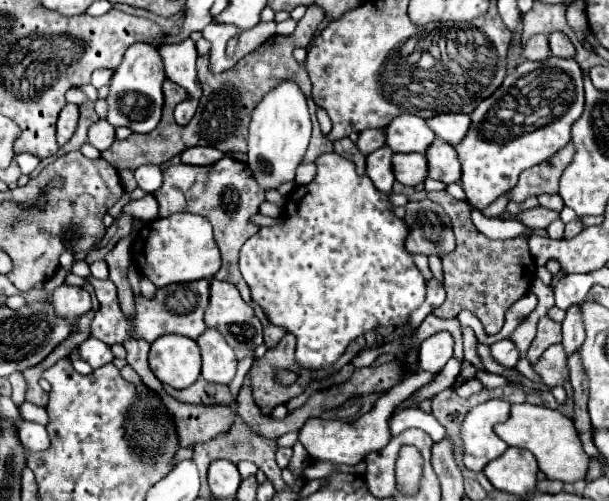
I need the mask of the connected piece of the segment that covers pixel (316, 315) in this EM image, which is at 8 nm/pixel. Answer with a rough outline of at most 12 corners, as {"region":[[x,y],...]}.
{"region":[[349,159],[261,227],[239,271],[301,367],[425,299],[393,215]]}

